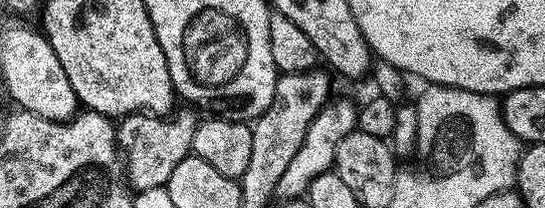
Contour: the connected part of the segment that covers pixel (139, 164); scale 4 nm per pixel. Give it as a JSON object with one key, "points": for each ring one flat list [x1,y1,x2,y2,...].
{"points":[[179,108,173,114,174,121,169,121,171,118,166,115,128,113,117,122,118,148,122,150,126,176,135,190,145,191,148,187,166,186,172,171,176,171,176,163,191,156,192,135,196,135,200,117,190,110,193,108,182,108,186,109]]}

